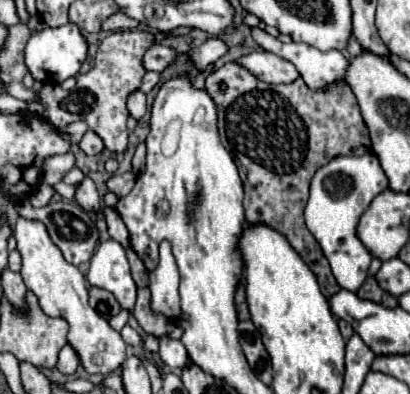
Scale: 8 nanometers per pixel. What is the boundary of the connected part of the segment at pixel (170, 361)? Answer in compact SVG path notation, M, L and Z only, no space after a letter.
M161 338L159 342L159 356L169 368L183 368L189 364L189 354L181 340L173 338Z

